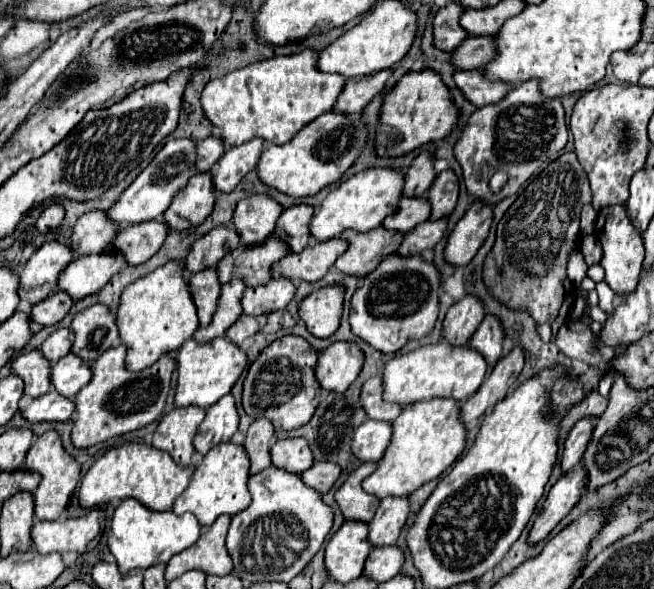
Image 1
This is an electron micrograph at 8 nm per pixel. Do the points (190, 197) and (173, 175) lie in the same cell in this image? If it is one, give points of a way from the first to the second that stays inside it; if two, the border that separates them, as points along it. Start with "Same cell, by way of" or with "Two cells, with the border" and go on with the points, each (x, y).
Two cells, with the border (162, 219), (166, 209), (169, 209), (173, 198), (182, 189), (186, 188), (186, 183), (190, 180), (190, 177), (193, 177), (197, 172)

